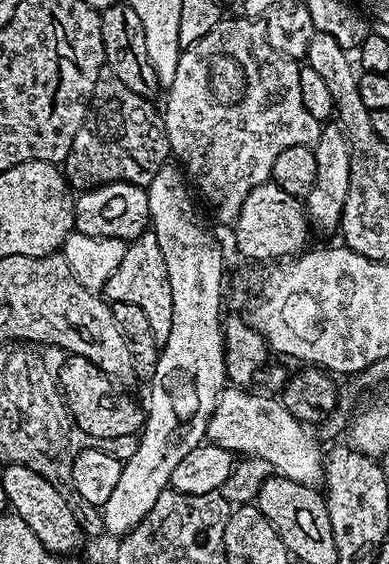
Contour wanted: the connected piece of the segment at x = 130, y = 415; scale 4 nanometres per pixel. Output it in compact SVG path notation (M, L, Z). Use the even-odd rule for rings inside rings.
M69 354L66 362L59 369L59 389L69 407L69 413L79 429L83 431L90 439L100 440L113 436L124 436L136 434L144 427L147 417L146 411L132 398L129 394L124 394L122 387L118 385L114 379L98 368L95 364L91 364L91 360L87 360L78 354Z

